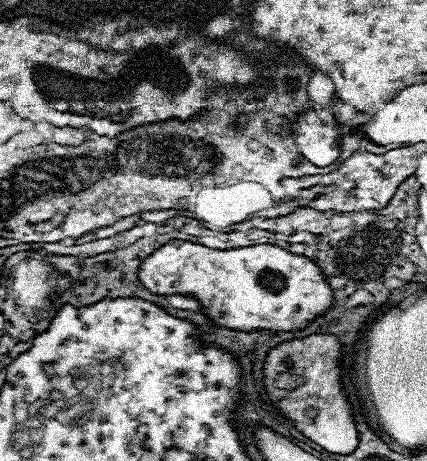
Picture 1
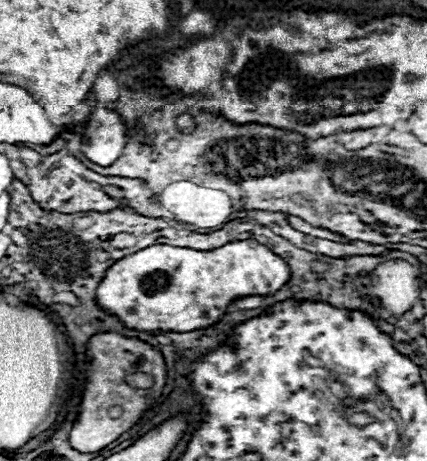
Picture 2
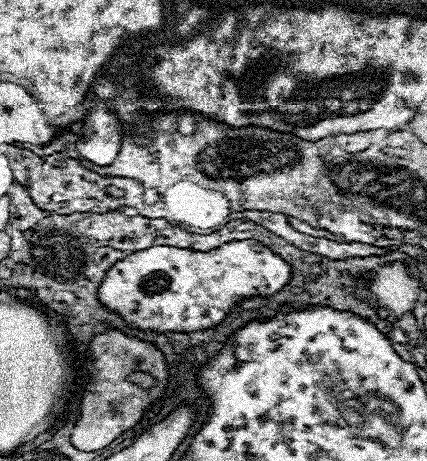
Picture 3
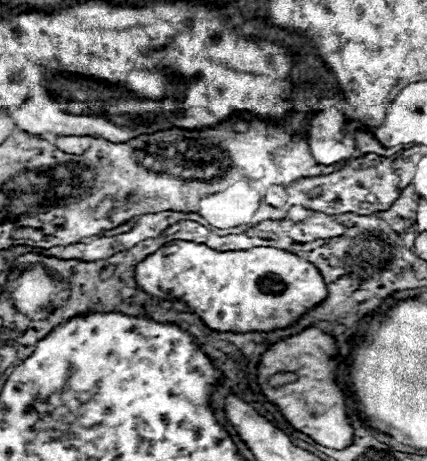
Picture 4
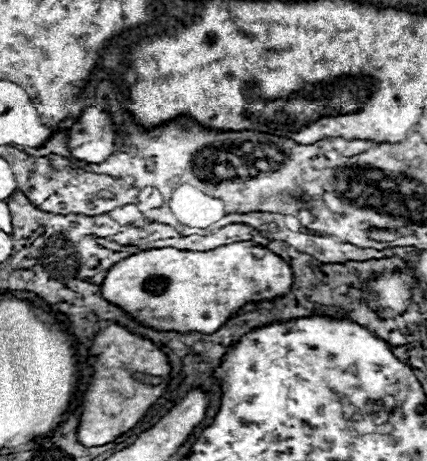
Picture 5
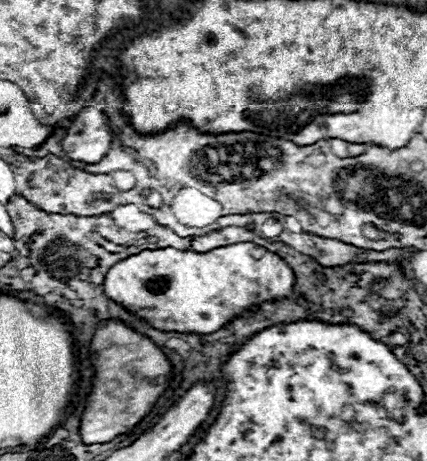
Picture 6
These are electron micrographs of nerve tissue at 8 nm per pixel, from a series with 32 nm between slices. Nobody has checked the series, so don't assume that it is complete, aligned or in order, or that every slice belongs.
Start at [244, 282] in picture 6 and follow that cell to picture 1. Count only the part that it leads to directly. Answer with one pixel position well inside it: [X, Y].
[255, 288]

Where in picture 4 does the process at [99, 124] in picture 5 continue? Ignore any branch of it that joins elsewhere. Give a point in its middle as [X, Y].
[329, 143]

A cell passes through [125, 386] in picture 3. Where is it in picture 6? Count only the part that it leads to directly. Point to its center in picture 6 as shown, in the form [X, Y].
[126, 364]

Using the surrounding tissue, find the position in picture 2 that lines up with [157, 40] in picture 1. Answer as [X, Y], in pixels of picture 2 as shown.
[269, 40]

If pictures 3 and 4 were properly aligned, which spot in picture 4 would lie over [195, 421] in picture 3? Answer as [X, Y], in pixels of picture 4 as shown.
[231, 421]

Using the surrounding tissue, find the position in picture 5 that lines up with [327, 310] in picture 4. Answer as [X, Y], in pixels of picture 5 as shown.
[99, 310]

